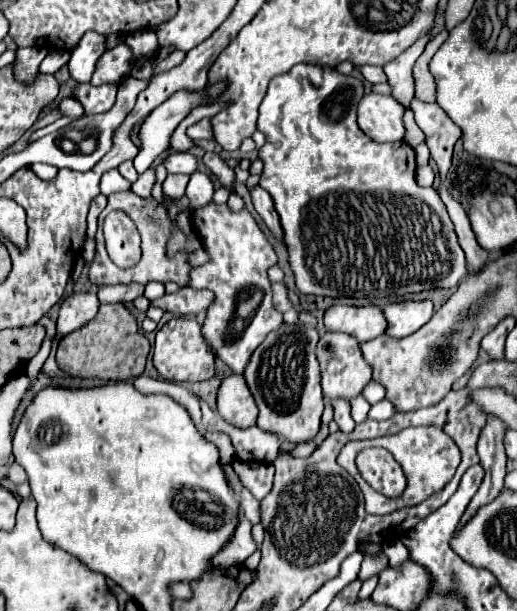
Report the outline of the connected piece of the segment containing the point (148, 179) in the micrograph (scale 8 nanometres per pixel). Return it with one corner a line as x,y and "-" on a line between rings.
147,170
143,176
137,178
137,182
131,186
131,190
133,190
137,196
141,196
141,198
149,198
153,184
155,184
155,172
153,172
153,170

